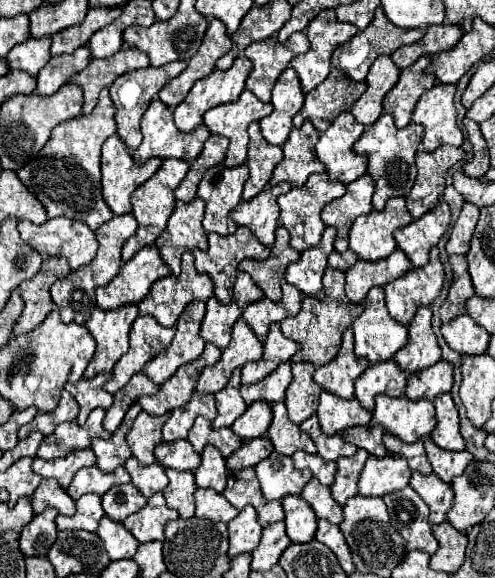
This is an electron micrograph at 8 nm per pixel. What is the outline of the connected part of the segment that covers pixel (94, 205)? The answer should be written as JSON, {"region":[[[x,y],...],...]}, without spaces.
{"region":[[[105,87],[99,95],[99,103],[89,117],[75,117],[75,121],[61,123],[53,133],[41,153],[17,171],[21,183],[43,203],[47,217],[57,215],[77,219],[97,231],[101,223],[113,217],[109,205],[101,195],[101,145],[115,133],[115,105]]]}

